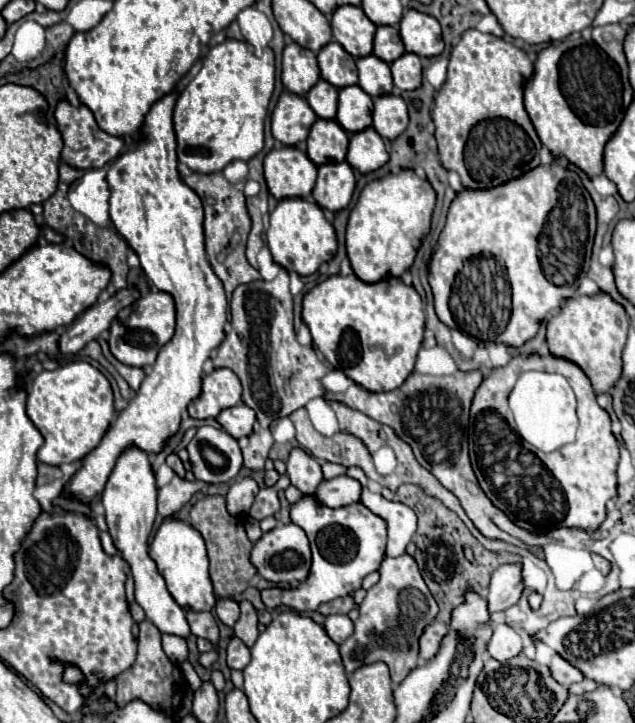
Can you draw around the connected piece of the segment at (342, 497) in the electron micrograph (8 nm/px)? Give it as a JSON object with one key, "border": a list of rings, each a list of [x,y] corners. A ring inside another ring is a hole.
{"border":[[[340,475],[330,481],[322,481],[320,487],[314,491],[314,495],[318,497],[320,503],[328,507],[344,507],[356,503],[360,499],[360,491],[362,491],[360,481],[348,475]]]}

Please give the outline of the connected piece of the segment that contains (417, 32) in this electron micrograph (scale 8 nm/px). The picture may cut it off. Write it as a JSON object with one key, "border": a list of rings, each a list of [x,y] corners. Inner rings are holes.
{"border":[[[408,9],[400,19],[400,37],[408,53],[420,57],[440,55],[444,41],[440,37],[440,23],[422,11]]]}

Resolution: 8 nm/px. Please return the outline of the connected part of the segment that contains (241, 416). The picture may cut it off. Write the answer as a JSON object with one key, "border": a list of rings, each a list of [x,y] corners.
{"border":[[[238,403],[236,407],[224,409],[224,411],[216,417],[216,421],[218,421],[234,439],[240,439],[240,437],[252,433],[256,415],[254,415],[254,411],[252,411],[248,405]]]}

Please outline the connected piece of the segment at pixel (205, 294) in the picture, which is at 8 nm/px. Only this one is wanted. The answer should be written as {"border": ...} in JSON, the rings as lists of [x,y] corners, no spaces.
{"border":[[[170,93],[152,105],[142,127],[144,139],[136,141],[136,147],[122,153],[106,175],[110,219],[116,231],[140,257],[142,269],[152,285],[174,297],[176,333],[160,349],[160,355],[142,381],[136,397],[112,421],[100,445],[84,457],[82,467],[68,481],[66,491],[90,505],[92,497],[104,489],[116,459],[128,445],[136,445],[146,453],[158,453],[166,439],[178,431],[182,411],[200,395],[204,361],[210,357],[212,349],[224,341],[228,301],[220,279],[206,259],[202,201],[180,179],[176,169],[176,135],[172,123],[174,103],[176,93]]]}

